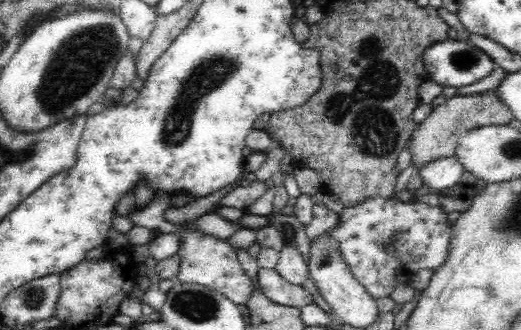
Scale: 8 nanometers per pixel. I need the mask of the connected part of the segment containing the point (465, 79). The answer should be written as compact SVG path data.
M447 39L430 44L423 53L424 70L428 73L431 82L439 84L442 88L459 88L475 84L478 80L488 76L496 67L488 53L465 43L459 39Z

